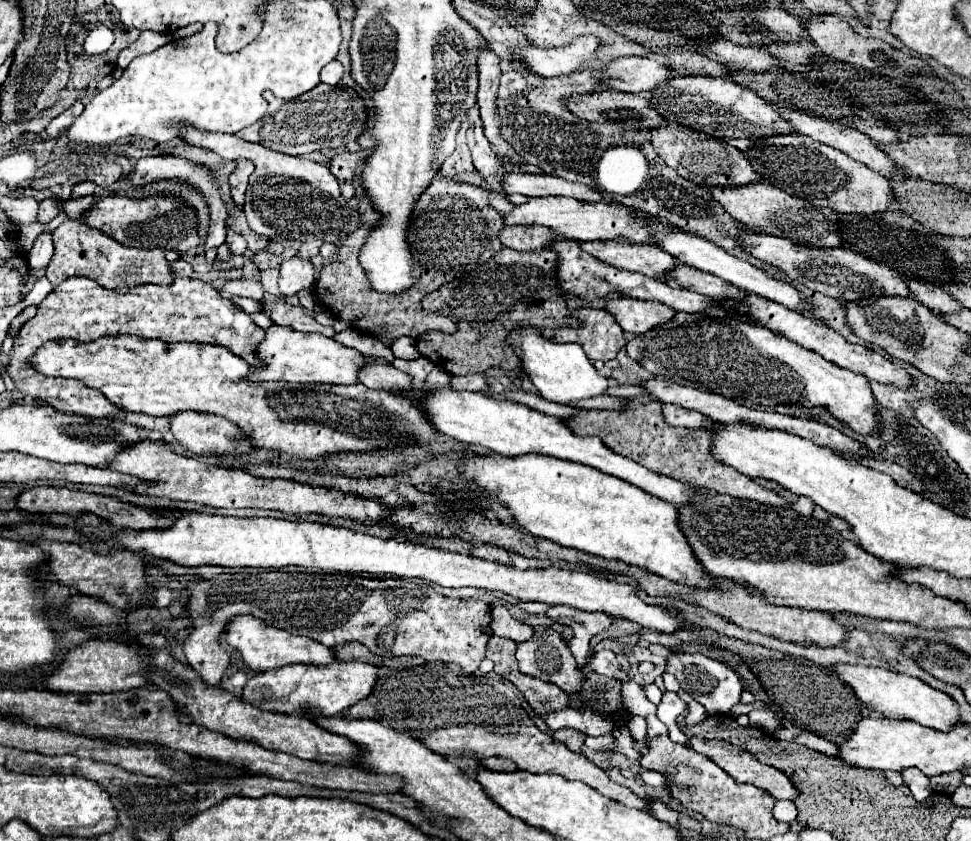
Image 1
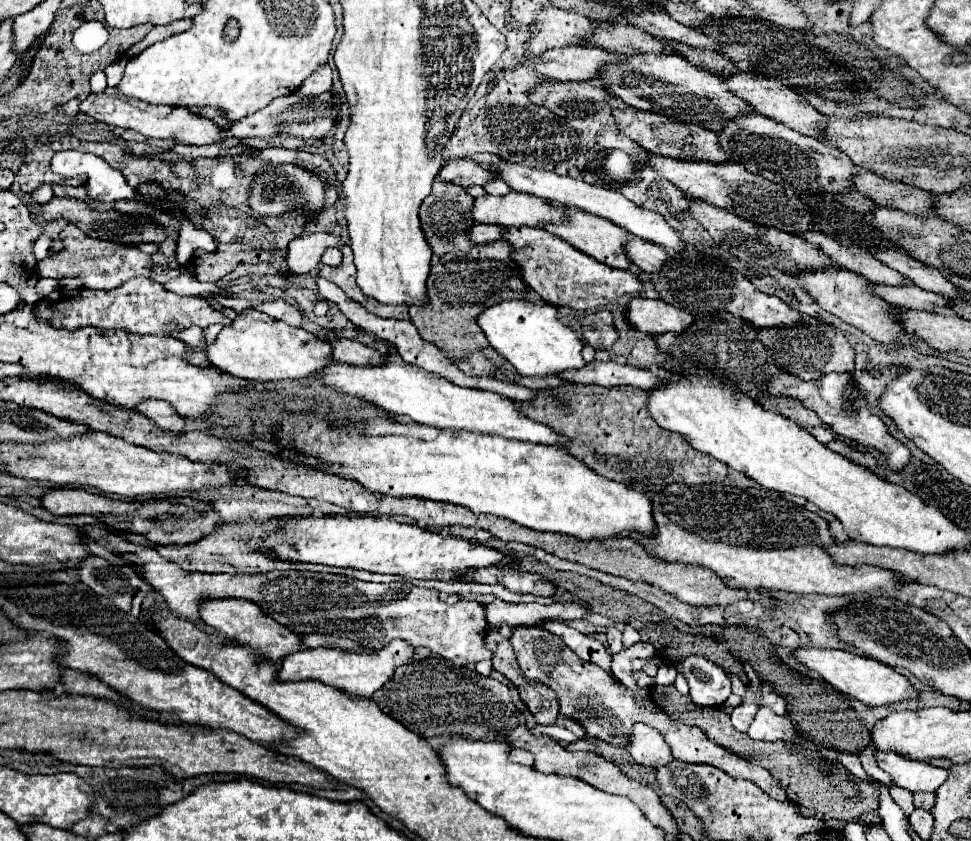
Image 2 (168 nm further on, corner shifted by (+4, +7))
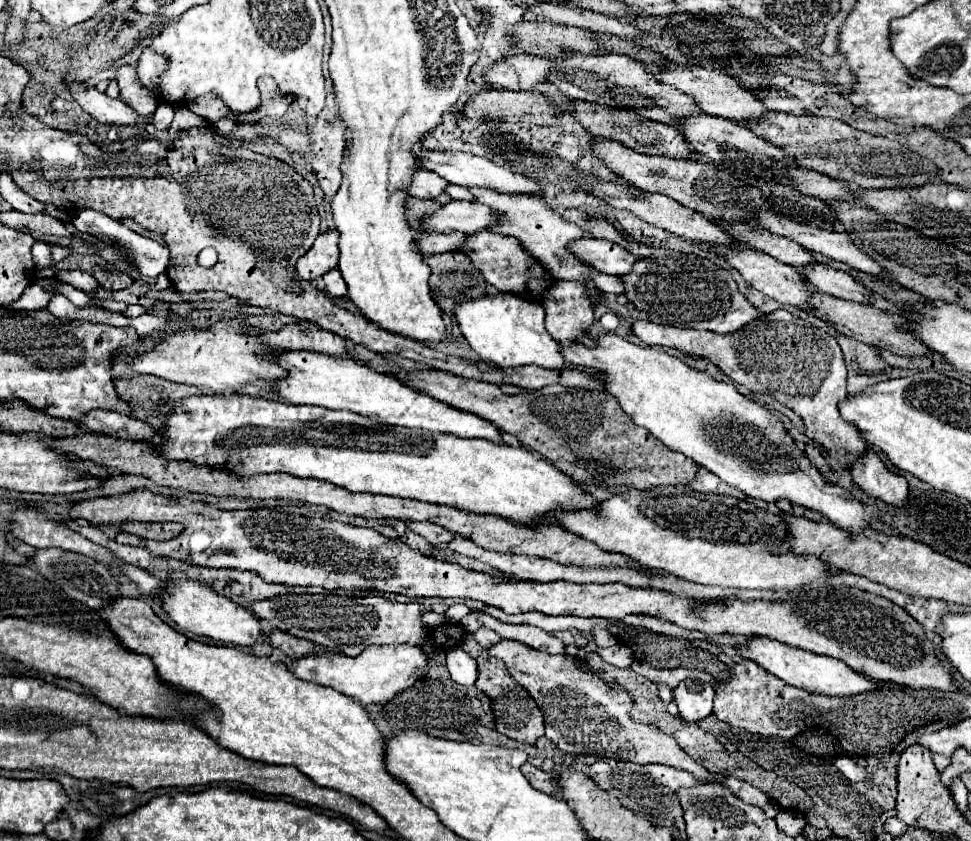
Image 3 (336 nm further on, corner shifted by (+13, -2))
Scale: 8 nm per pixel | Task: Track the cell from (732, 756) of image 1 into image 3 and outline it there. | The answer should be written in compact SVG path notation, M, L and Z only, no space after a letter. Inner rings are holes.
M500 641L500 643L492 645L492 647L488 647L488 655L502 659L504 665L506 665L506 669L510 671L510 675L524 689L528 689L528 693L534 697L538 709L544 715L546 737L552 743L556 743L556 747L560 751L572 753L572 755L614 757L614 759L624 759L624 761L640 763L640 765L646 765L646 763L670 765L670 767L676 767L676 769L690 771L698 779L722 777L722 775L708 773L704 767L700 767L692 757L688 757L684 751L680 751L680 747L676 745L676 741L672 741L672 737L668 737L666 733L662 733L654 725L640 725L640 723L632 721L630 715L628 715L628 711L632 709L632 701L630 701L628 693L620 685L616 685L616 683L604 683L604 679L600 677L600 673L592 671L586 661L582 661L578 657L570 657L570 655L542 653L542 651L536 651L536 649L532 649L532 647L524 645L524 643L518 643L518 641Z

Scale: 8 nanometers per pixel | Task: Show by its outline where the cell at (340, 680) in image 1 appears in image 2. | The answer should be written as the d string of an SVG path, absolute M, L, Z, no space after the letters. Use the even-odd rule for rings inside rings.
M393 640L387 648L373 654L357 654L343 652L339 648L307 648L287 656L277 672L283 682L301 682L301 680L317 680L327 686L333 686L345 694L371 698L375 690L379 690L395 672L397 666L413 662L413 648L403 640Z

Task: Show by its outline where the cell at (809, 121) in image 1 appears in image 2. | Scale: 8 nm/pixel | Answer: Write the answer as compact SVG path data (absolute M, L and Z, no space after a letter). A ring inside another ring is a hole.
M739 72L739 74L729 78L729 90L735 92L745 102L749 102L759 114L773 118L773 120L777 120L777 122L781 122L781 124L805 134L805 136L815 136L815 138L821 136L821 120L827 120L827 116L821 114L819 110L815 110L807 102L805 96L779 84L777 80L771 80L771 78L765 78L759 74L751 74L751 72Z

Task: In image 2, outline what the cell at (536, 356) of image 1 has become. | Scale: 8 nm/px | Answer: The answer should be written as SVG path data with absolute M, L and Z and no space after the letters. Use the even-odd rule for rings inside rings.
M507 300L481 312L477 324L485 332L489 344L505 356L521 376L545 378L585 366L581 356L583 342L575 330L561 324L555 306L541 306L529 300Z

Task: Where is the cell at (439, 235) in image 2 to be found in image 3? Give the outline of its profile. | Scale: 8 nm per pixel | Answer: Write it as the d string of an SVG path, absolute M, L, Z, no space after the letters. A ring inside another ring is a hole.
M408 197L406 201L406 219L410 223L412 229L420 229L420 223L426 215L434 213L436 209L440 209L442 205L434 199L416 199L416 197Z

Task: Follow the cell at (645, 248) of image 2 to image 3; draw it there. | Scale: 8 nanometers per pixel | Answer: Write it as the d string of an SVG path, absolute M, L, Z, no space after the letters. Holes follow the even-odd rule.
M580 237L568 245L568 251L574 257L580 257L586 265L592 265L600 273L608 275L624 275L636 263L636 257L624 251L620 245L610 241L600 241L592 237Z

